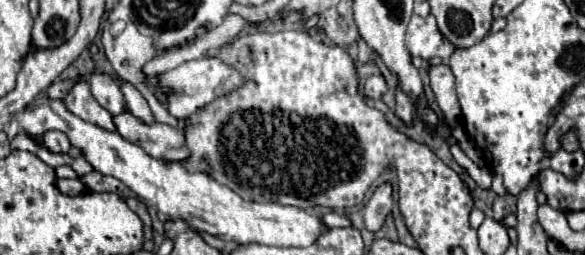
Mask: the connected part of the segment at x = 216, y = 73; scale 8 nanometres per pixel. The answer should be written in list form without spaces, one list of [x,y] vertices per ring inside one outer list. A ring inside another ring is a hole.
[[[200,57],[196,61],[186,61],[180,67],[158,75],[158,87],[168,89],[166,109],[172,117],[176,117],[180,121],[186,119],[188,115],[192,115],[198,107],[204,107],[206,103],[214,101],[216,97],[240,87],[240,83],[244,83],[244,79],[240,79],[240,73],[236,69],[228,67],[226,63],[220,63],[220,59],[216,59],[216,57]]]

